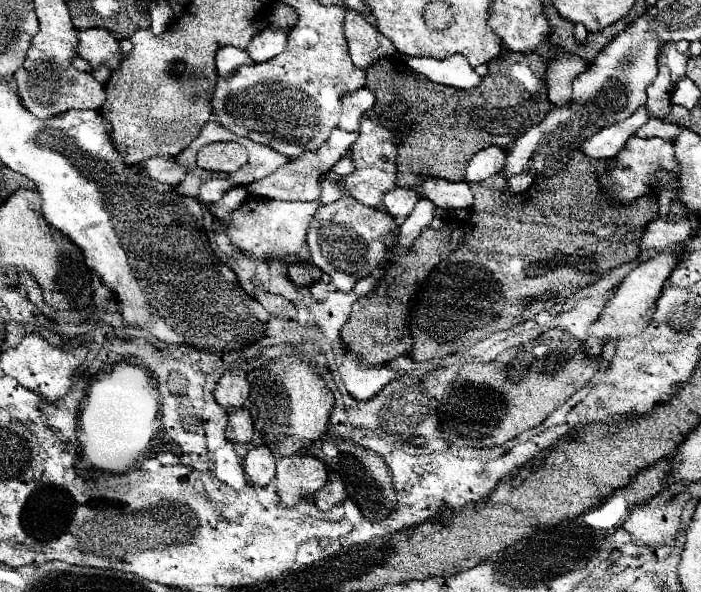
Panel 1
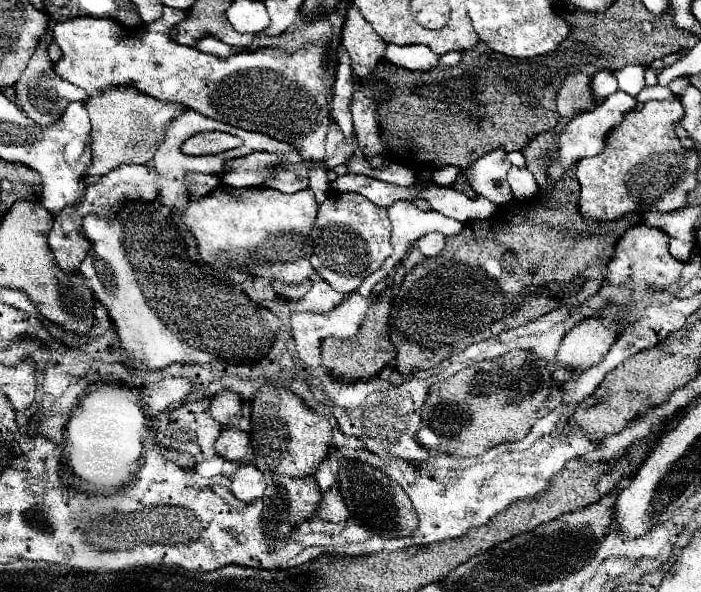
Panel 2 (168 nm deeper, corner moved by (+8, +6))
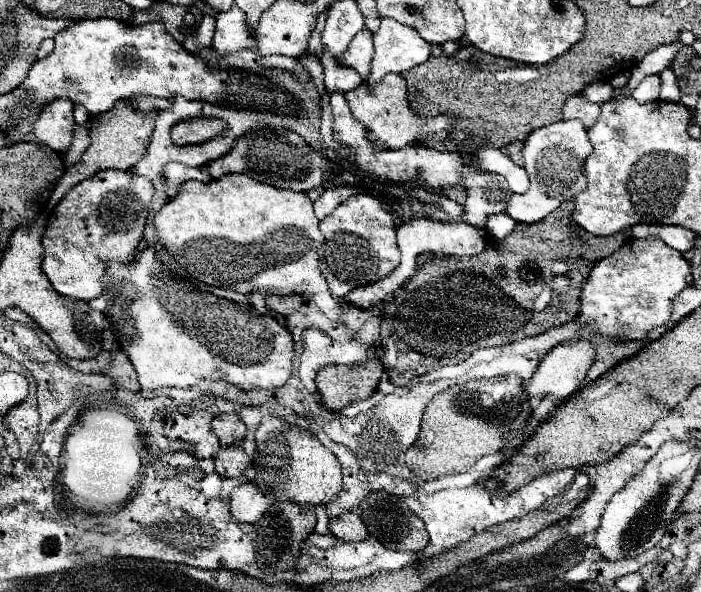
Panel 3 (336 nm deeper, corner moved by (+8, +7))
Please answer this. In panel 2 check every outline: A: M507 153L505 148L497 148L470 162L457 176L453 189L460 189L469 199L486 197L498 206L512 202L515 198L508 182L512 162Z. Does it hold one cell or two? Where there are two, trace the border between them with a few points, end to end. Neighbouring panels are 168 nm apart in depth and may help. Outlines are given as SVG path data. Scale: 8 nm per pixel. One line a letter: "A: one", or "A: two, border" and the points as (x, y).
A: two, border (463, 171), (467, 182), (478, 195)

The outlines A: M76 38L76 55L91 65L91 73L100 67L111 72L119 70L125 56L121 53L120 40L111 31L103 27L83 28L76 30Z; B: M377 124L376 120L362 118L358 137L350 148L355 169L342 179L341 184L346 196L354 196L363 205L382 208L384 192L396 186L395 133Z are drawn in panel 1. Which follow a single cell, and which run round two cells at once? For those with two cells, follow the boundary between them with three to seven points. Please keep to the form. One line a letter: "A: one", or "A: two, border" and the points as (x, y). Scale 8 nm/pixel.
A: one
B: one

